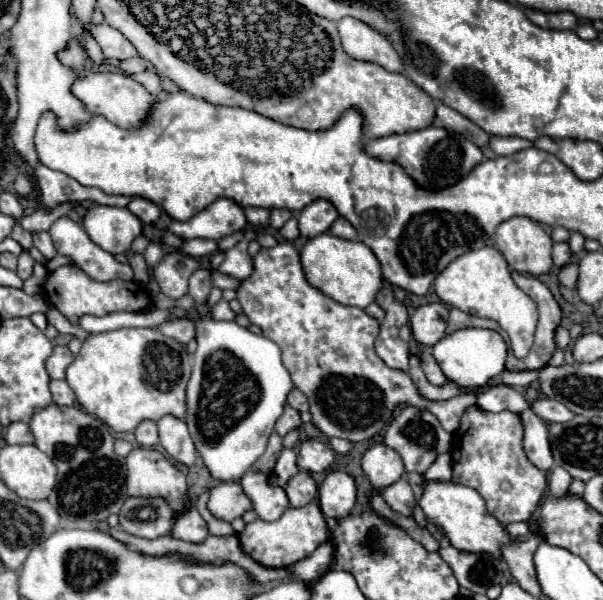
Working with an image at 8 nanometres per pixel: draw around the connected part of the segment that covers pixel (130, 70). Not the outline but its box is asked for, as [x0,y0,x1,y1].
[120,56,148,74]

